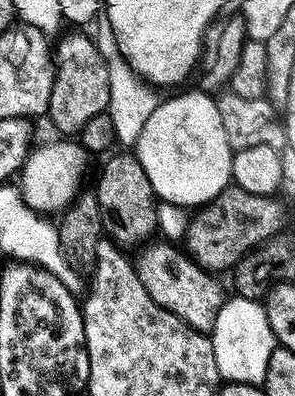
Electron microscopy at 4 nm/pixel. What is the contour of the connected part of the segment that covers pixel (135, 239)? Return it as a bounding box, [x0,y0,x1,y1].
[96,152,160,248]

